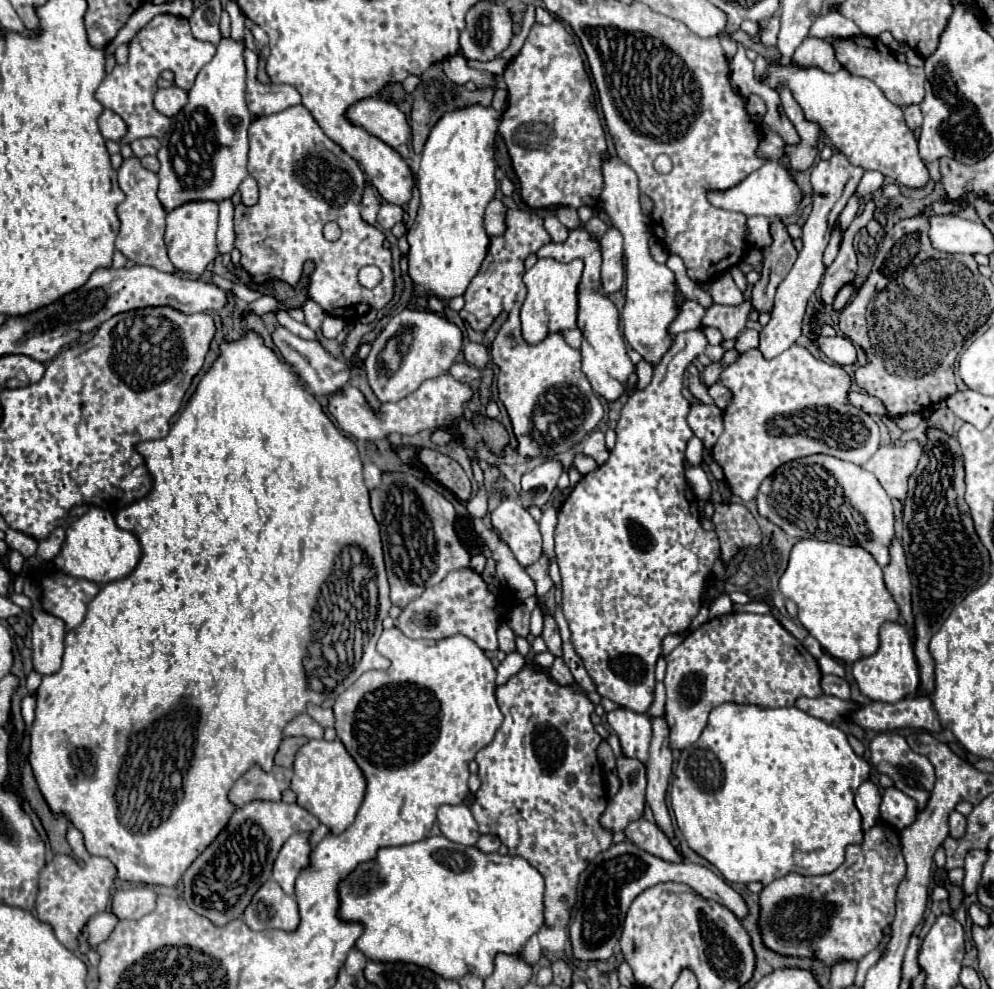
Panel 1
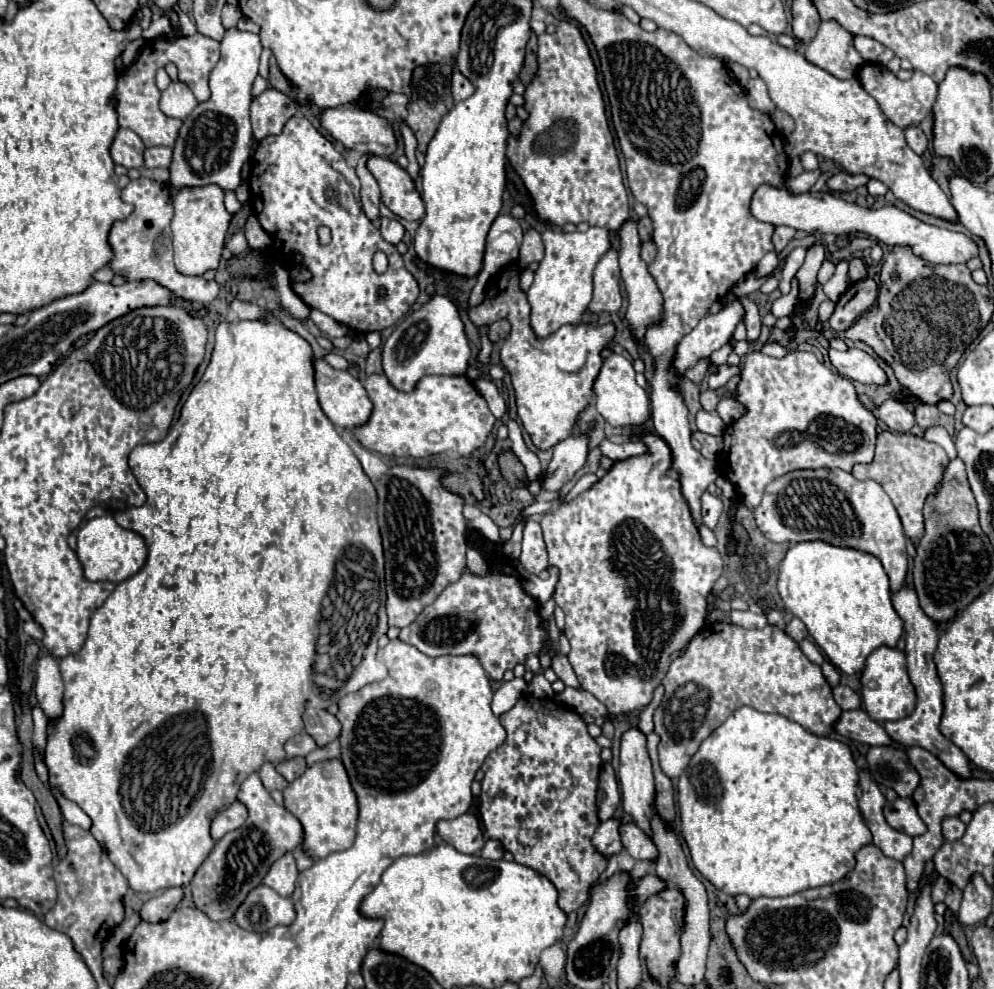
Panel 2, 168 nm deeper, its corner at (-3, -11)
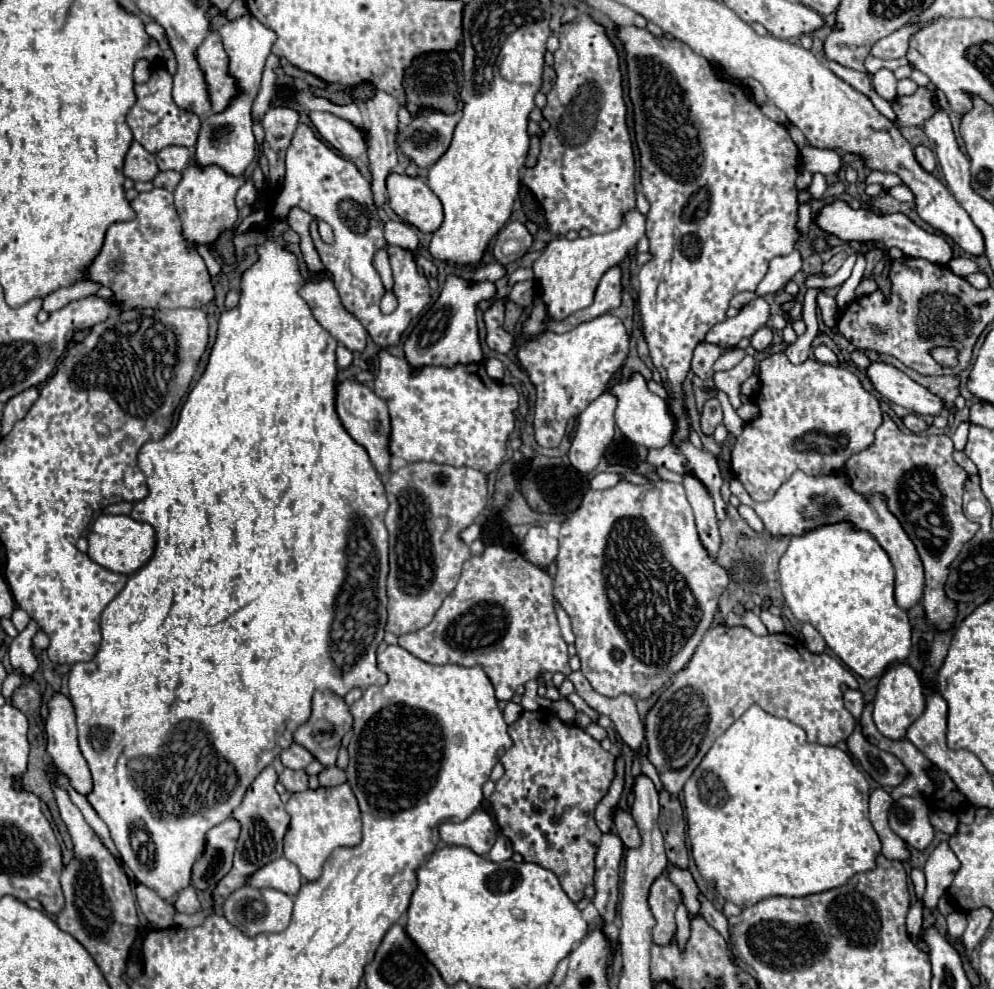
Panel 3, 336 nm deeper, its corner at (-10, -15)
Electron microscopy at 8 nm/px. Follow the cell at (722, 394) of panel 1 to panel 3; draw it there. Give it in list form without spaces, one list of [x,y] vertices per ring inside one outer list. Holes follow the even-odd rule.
[[[747,402],[747,404],[743,404],[743,406],[737,410],[737,414],[739,414],[745,422],[751,422],[751,420],[755,420],[755,418],[759,416],[759,406],[757,406],[755,402]]]

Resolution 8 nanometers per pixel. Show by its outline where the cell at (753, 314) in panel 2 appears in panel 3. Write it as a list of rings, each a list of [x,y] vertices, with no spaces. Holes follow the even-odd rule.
[[[763,326],[763,328],[759,328],[759,330],[753,334],[753,338],[751,338],[751,346],[753,346],[757,352],[763,352],[763,350],[771,344],[771,340],[773,340],[773,332],[771,332],[771,328]]]

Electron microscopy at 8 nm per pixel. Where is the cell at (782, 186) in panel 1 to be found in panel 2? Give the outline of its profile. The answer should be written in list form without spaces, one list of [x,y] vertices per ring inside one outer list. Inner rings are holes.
[[[762,184],[752,196],[750,212],[756,220],[772,226],[790,226],[802,232],[822,232],[822,234],[836,234],[836,236],[862,232],[890,246],[910,244],[916,256],[924,258],[930,264],[966,264],[970,258],[978,256],[976,242],[962,232],[952,232],[946,228],[926,224],[896,206],[884,206],[878,210],[860,208],[858,204],[848,204],[840,196],[834,196],[830,192],[792,194],[786,184],[784,186]]]

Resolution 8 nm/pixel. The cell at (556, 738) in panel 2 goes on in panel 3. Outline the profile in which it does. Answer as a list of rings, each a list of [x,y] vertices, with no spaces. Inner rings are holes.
[[[549,710],[523,712],[521,718],[509,726],[509,736],[513,746],[501,756],[505,774],[495,782],[495,792],[489,798],[497,824],[501,832],[513,842],[513,850],[519,852],[525,862],[537,862],[539,866],[551,870],[559,878],[565,894],[573,902],[579,902],[583,898],[585,886],[593,884],[593,860],[601,840],[601,830],[595,824],[593,812],[615,778],[617,756],[603,750],[601,744],[583,728],[575,724],[563,724]]]

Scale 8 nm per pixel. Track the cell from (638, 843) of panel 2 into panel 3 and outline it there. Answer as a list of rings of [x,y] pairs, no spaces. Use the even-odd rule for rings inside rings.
[[[615,808],[613,814],[611,814],[611,818],[613,818],[613,824],[615,824],[617,834],[619,834],[619,838],[623,840],[623,844],[625,844],[627,848],[639,848],[641,836],[639,836],[639,830],[637,830],[635,820],[631,818],[631,814],[629,814],[627,810]]]

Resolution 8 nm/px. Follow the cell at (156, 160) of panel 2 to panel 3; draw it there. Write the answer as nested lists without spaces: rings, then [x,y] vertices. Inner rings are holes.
[[[167,146],[157,154],[159,170],[177,170],[181,172],[191,162],[193,152],[185,146]]]

